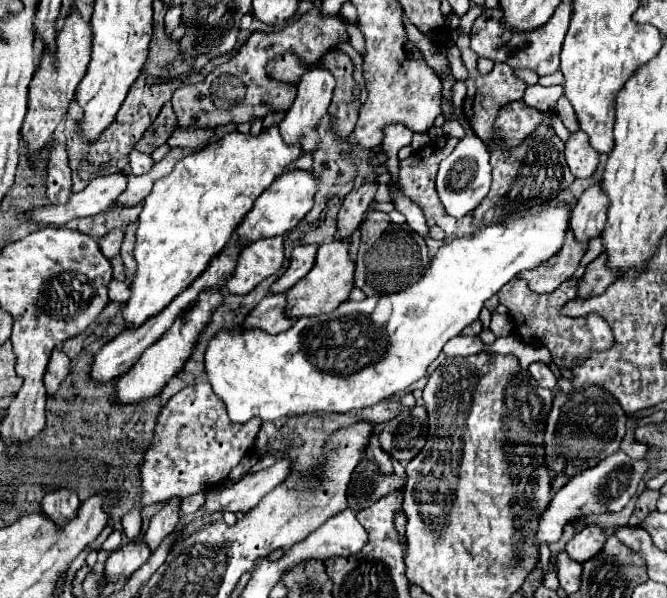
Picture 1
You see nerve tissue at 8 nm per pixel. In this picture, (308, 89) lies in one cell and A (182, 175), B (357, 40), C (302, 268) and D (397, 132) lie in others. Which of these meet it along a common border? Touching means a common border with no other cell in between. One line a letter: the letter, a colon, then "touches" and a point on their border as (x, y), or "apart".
A: touches (285, 142)
B: apart
C: apart
D: apart

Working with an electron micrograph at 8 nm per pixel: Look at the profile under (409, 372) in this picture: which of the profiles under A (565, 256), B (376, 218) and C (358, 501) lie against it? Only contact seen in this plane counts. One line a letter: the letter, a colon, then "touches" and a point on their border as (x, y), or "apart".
A: touches (548, 259)
B: touches (404, 287)
C: apart

